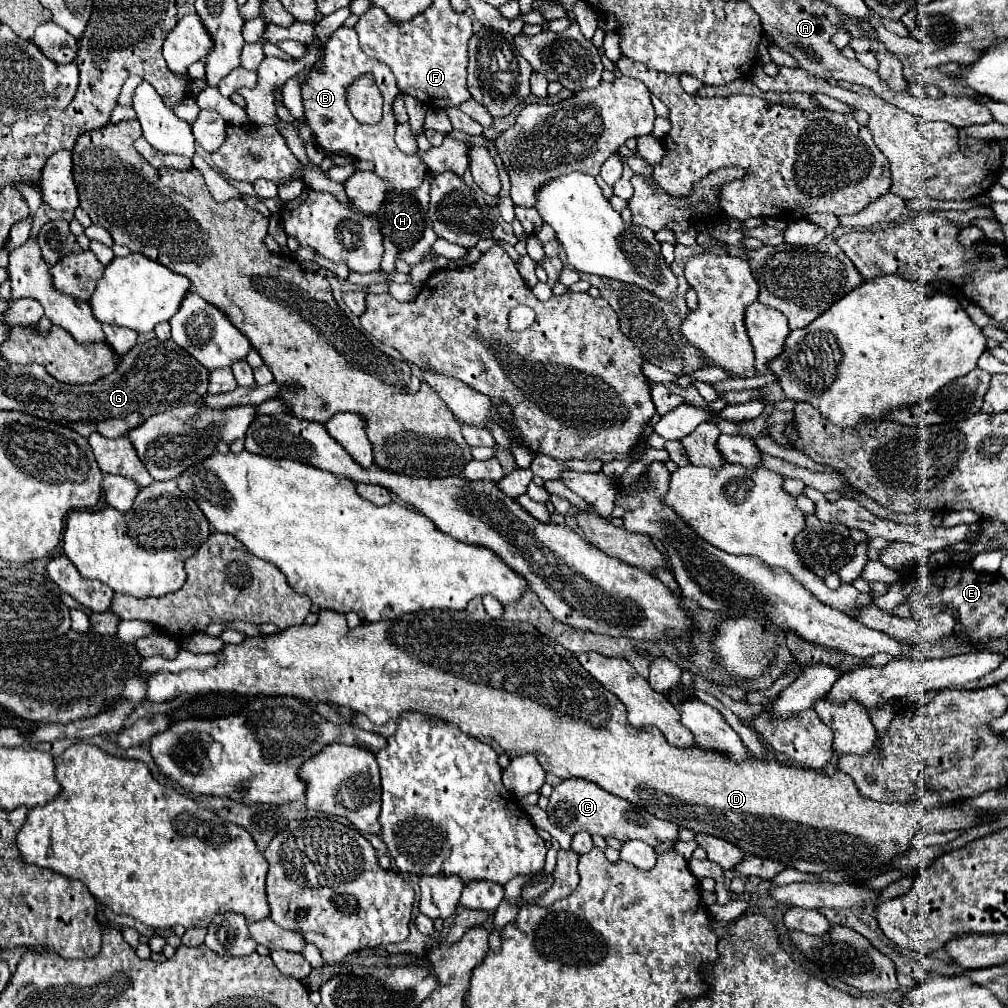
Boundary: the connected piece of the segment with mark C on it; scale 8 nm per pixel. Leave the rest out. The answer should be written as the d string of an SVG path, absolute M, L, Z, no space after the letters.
M576 777L564 779L560 785L554 787L546 813L556 827L572 835L580 831L588 831L590 835L616 837L620 841L640 839L650 847L656 847L658 843L664 843L664 841L672 841L672 843L678 841L678 831L680 831L676 823L656 819L646 809L638 809L634 803L620 799L586 779L576 779Z

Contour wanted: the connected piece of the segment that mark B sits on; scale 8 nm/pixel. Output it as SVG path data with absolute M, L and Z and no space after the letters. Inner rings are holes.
M340 27L338 31L332 33L332 37L328 39L326 47L326 59L324 59L324 69L322 73L318 71L310 71L308 83L302 85L302 99L304 99L304 109L306 109L306 121L314 133L316 143L330 153L346 153L352 155L354 159L362 159L362 161L370 161L374 163L376 173L386 179L394 189L398 191L412 191L416 187L420 187L424 175L426 175L426 165L422 163L422 159L418 155L406 155L402 153L396 143L394 143L394 129L396 129L396 119L392 115L392 103L396 99L396 95L400 93L396 87L396 79L390 71L390 67L380 65L376 61L372 61L370 57L366 57L360 51L360 43L358 43L358 35L352 27ZM370 73L382 93L384 99L384 113L382 119L374 125L366 125L356 121L356 117L352 117L348 103L346 103L346 91L348 87L362 75Z

